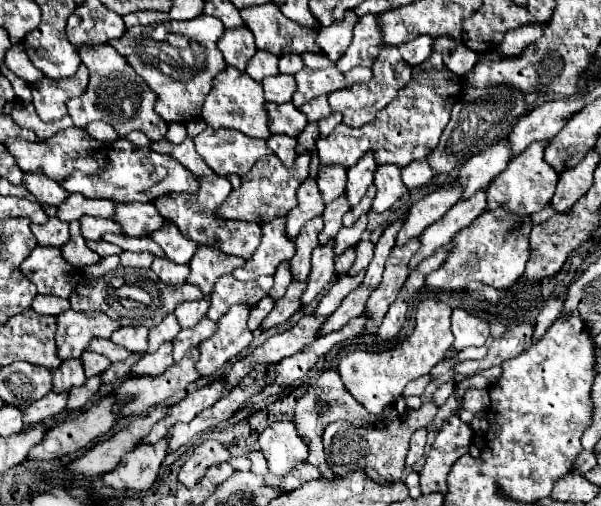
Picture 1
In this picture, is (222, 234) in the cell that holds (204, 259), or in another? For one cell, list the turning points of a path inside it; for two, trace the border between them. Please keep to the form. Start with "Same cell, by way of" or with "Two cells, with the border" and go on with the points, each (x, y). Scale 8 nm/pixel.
Two cells, with the border (199, 246), (213, 247), (215, 250), (222, 251), (223, 254), (242, 258), (245, 259), (247, 262)

